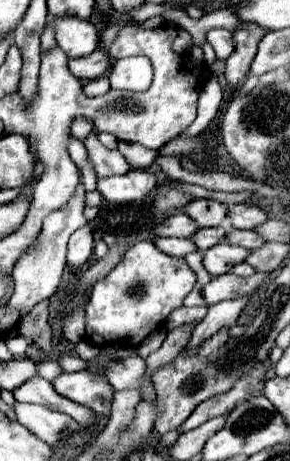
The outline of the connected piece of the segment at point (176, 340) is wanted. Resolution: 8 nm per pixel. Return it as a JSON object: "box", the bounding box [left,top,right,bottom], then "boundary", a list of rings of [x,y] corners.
{"box":[147,323,197,379],"boundary":[[[187,323],[187,325],[179,325],[173,331],[167,333],[167,339],[163,341],[163,345],[149,355],[147,359],[147,377],[151,379],[151,373],[155,369],[159,369],[161,365],[167,365],[179,351],[183,351],[183,347],[189,343],[191,333],[195,329],[197,323]]]}

